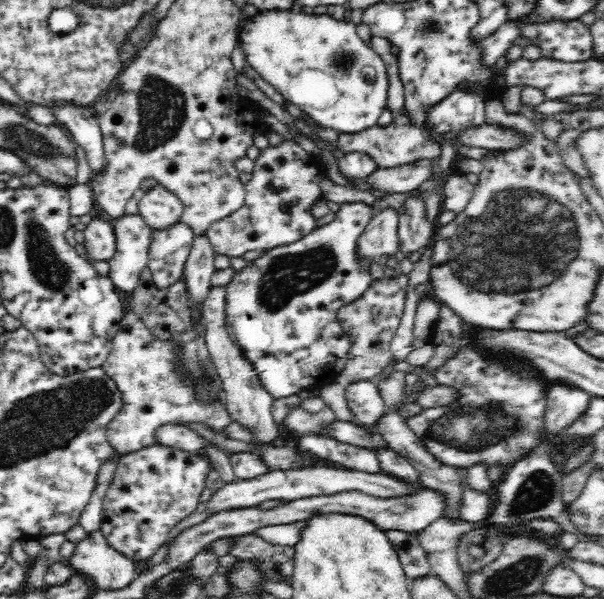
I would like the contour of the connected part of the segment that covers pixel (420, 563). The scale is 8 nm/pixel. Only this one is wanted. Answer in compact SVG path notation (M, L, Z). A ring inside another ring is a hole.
M386 530L390 543L399 555L401 566L410 580L432 573L426 552L419 544L417 534Z

